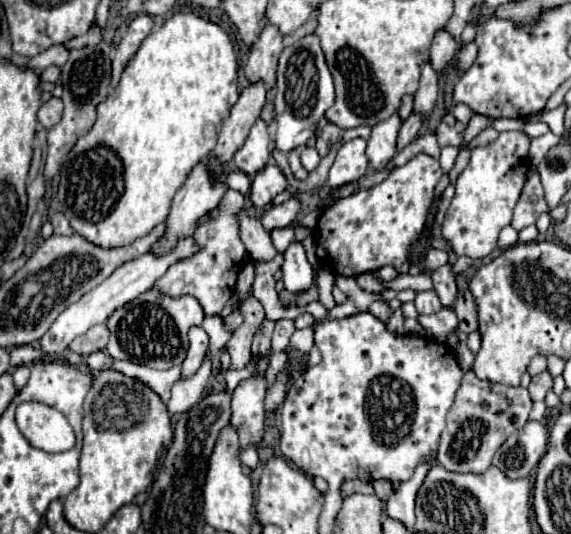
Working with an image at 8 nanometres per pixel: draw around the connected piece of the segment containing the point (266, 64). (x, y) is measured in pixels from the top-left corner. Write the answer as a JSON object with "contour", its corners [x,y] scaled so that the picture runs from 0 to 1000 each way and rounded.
{"contour":[[[466,45],[455,71],[441,82],[438,109],[427,127],[431,146],[438,154],[462,150],[469,165],[476,165],[483,146],[483,127],[487,127],[487,105],[494,94],[497,94],[497,82],[494,82],[494,64],[487,49]]]}

